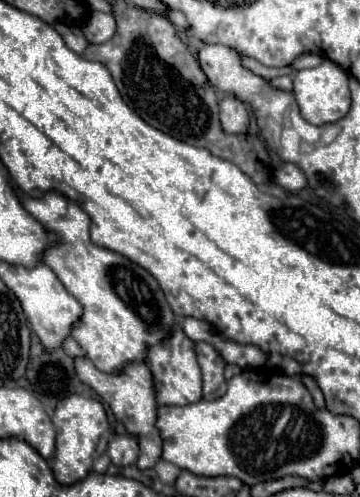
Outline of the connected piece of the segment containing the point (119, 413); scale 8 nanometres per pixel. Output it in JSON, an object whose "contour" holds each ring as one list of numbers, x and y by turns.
{"contour":[[77,358,75,360,75,370,81,382,85,382,87,386,91,386,113,410,115,418,119,422,125,424,125,430,129,436,137,438,139,442,139,460,137,460,137,468,145,470,145,468,153,468,163,452,163,438,155,426,157,422,157,400,155,400,155,382,153,382,153,374,147,366,143,364,127,364,121,376,115,374,105,374,99,372,93,362,89,358]]}

